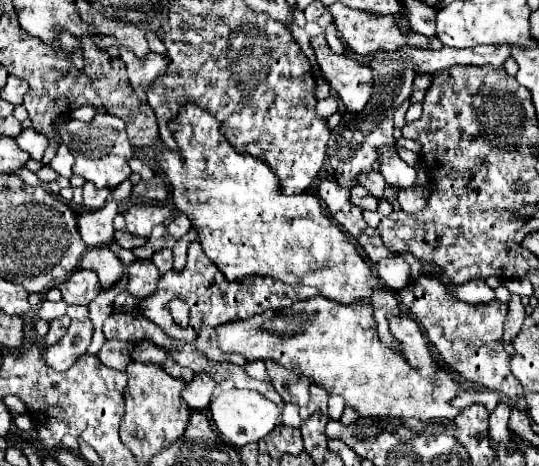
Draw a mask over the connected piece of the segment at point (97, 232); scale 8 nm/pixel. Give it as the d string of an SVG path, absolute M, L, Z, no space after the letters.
M125 180L115 188L115 196L101 210L79 212L79 232L89 248L101 248L113 242L113 218L129 202L131 188L131 182Z

